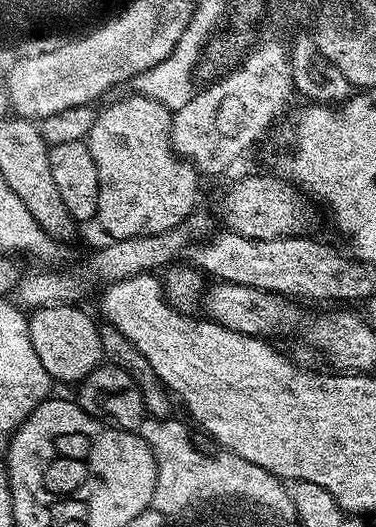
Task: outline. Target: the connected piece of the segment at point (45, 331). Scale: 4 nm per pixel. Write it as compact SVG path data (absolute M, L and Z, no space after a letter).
M77 304L44 306L33 310L28 317L28 335L44 371L48 371L51 382L82 381L103 360L99 326Z

